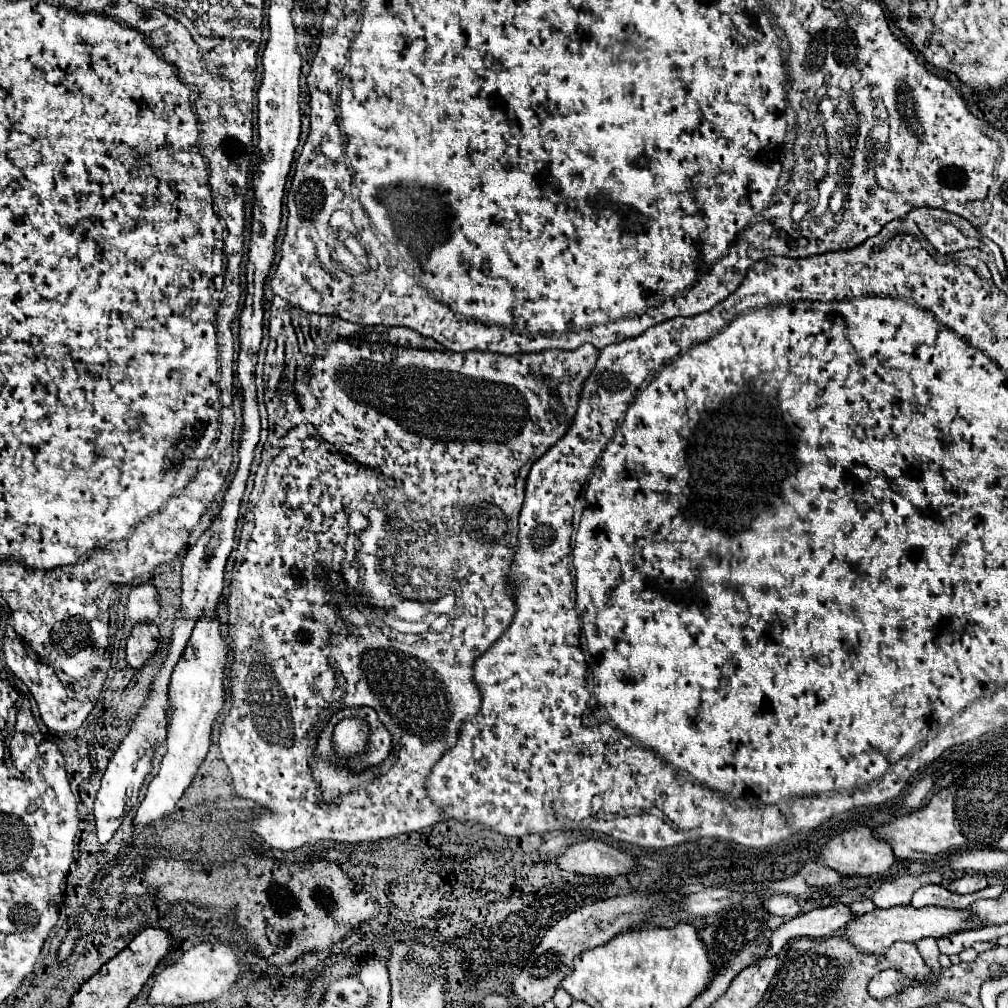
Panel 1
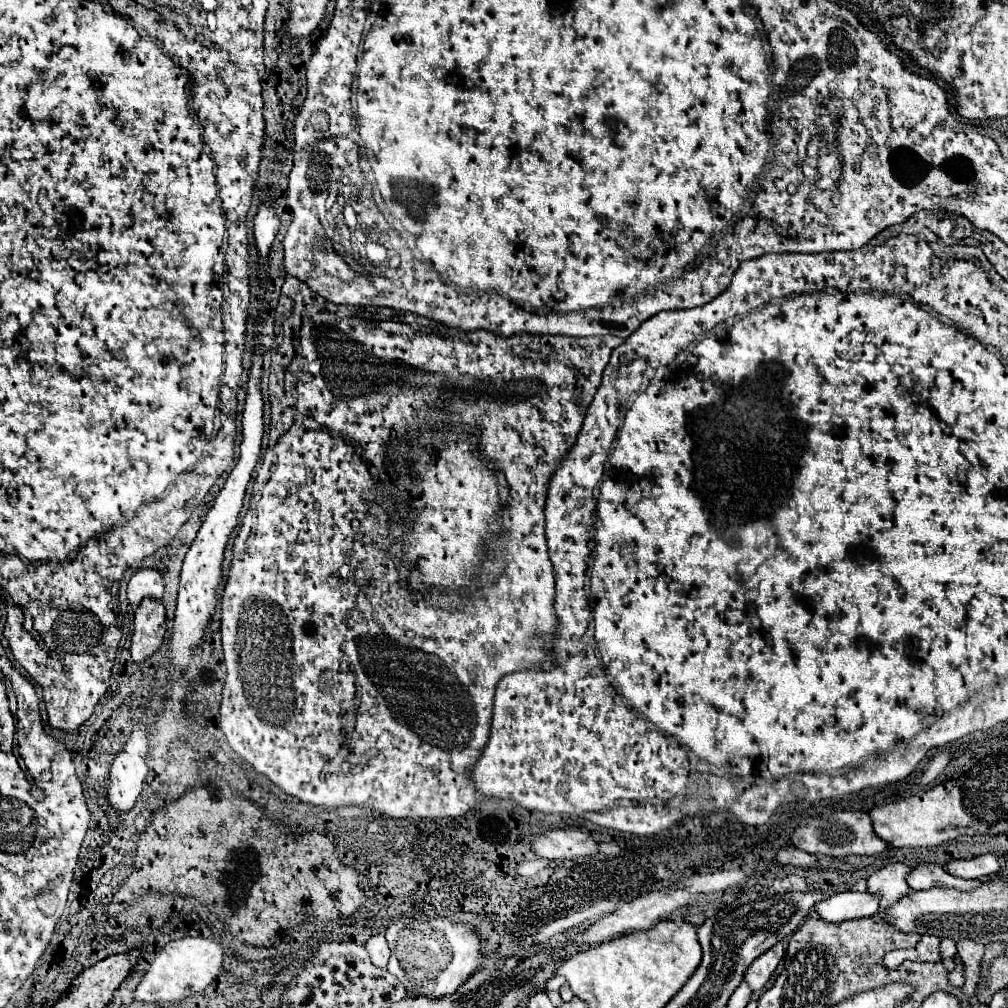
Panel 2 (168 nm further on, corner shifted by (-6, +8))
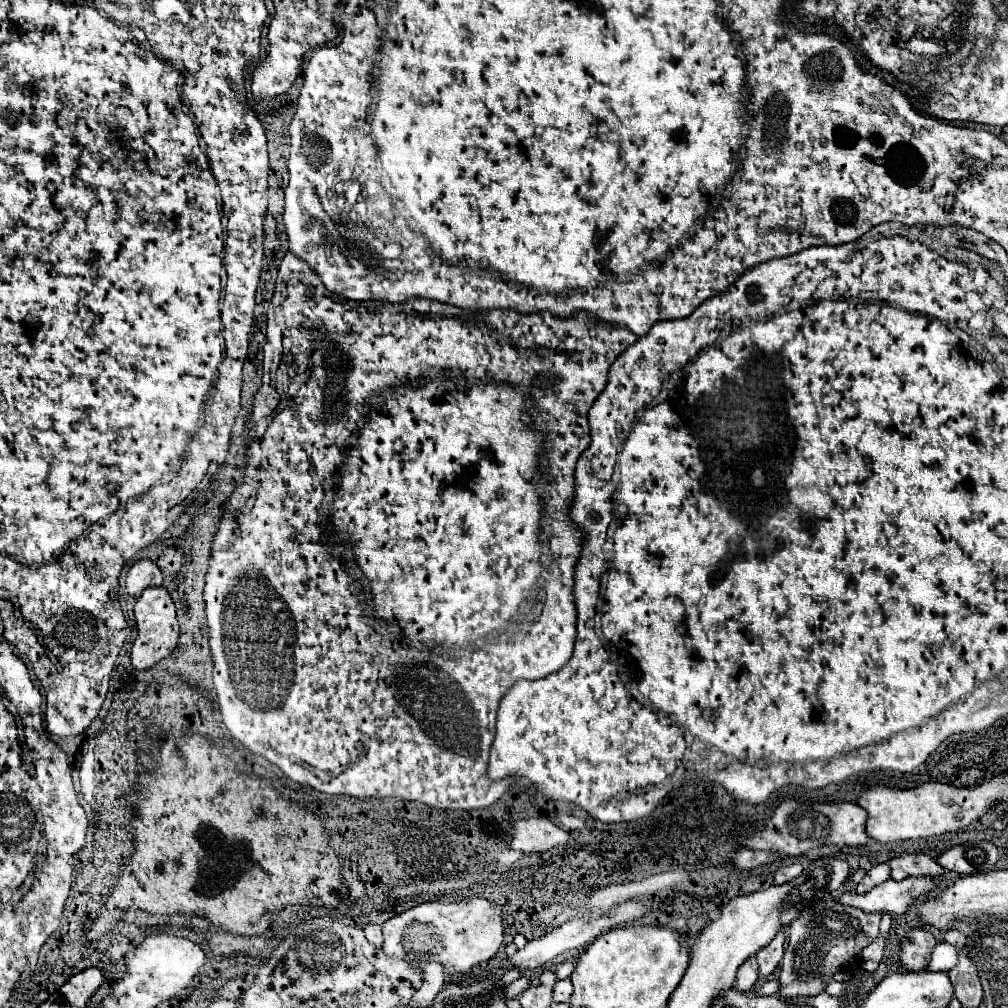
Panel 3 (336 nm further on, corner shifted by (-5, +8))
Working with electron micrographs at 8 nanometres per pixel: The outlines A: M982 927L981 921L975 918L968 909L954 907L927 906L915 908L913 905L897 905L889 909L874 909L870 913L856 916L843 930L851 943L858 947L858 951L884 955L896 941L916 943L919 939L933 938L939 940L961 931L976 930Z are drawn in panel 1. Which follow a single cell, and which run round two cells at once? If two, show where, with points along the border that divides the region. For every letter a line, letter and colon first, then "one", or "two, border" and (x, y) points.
A: one

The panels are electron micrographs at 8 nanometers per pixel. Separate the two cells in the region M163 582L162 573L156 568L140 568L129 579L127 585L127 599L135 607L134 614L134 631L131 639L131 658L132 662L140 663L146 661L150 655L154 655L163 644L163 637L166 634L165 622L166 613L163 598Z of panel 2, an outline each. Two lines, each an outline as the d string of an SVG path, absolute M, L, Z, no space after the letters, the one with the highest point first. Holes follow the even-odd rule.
M140 568L128 581L127 599L133 607L138 607L147 598L162 600L163 582L164 577L156 568Z
M144 599L135 607L134 631L131 639L132 662L146 661L163 644L166 613L162 600Z

